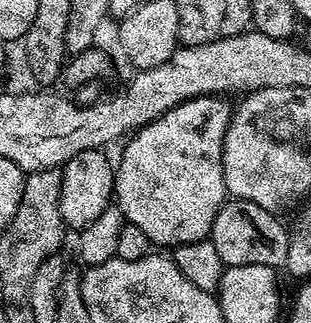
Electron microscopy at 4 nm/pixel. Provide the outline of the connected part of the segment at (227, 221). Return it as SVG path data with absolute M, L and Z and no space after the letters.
M230 199L220 207L210 228L208 240L216 247L223 266L259 265L277 270L286 264L288 243L290 242L287 226L282 226L277 221L278 219L275 214L270 213L264 207L256 207L256 203Z

